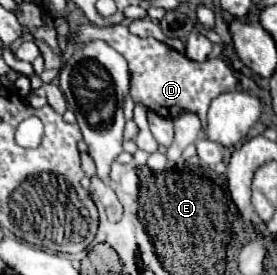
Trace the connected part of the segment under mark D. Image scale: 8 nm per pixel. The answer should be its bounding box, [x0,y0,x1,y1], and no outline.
[76,23,236,131]

